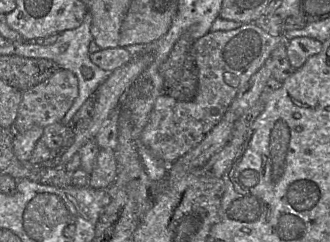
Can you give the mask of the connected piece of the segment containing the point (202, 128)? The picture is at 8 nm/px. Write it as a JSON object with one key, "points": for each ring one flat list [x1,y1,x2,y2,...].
{"points":[[254,22,228,31,209,31,194,41,190,55,194,57,198,70,196,97,185,102,165,94,158,96,139,135,140,142,166,165,184,156,222,120,241,88,282,41,282,35,271,35]]}

